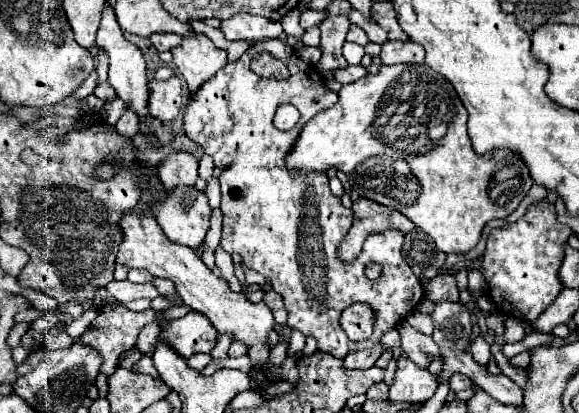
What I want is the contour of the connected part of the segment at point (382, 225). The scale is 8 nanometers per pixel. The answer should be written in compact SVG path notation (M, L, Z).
M358 198L352 204L354 210L354 224L344 238L344 244L340 244L340 258L342 260L354 260L364 244L364 240L372 232L386 232L386 230L400 230L402 234L412 232L416 226L412 220L408 220L404 214L396 212L394 208L382 206L368 198Z

